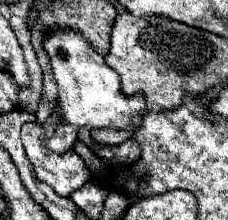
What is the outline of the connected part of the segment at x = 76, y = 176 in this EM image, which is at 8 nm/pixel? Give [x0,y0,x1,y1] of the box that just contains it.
[21,124,89,197]

